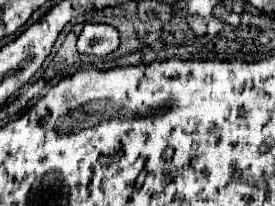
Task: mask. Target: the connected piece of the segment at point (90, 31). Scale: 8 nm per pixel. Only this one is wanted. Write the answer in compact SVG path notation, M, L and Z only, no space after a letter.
M86 24L78 36L78 52L86 56L108 56L118 46L120 34L108 24Z

